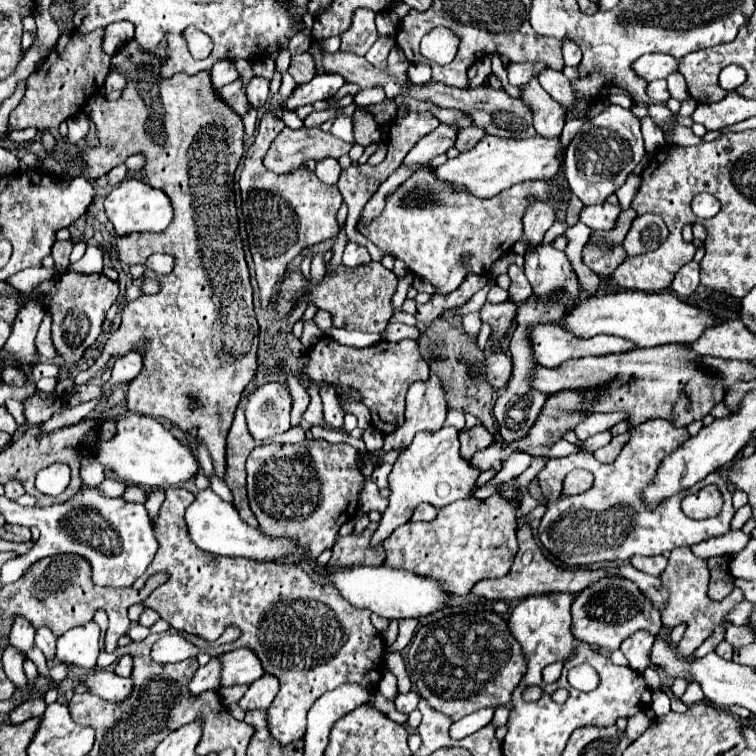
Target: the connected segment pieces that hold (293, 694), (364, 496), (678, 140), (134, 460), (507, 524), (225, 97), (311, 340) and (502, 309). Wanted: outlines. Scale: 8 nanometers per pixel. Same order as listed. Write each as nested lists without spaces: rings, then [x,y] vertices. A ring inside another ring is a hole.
[[[167,488],[165,490],[165,502],[163,502],[163,506],[161,506],[161,510],[159,510],[159,516],[153,520],[153,528],[155,528],[155,538],[157,538],[157,542],[159,542],[159,550],[157,550],[157,554],[155,554],[155,558],[153,558],[153,562],[149,564],[149,568],[145,570],[145,574],[141,576],[141,578],[137,578],[137,582],[133,584],[135,588],[143,588],[145,586],[145,582],[147,582],[147,578],[149,576],[153,576],[153,574],[159,574],[159,572],[167,572],[169,574],[169,578],[167,578],[167,582],[165,584],[161,584],[161,586],[157,586],[153,592],[151,592],[151,596],[147,598],[147,600],[143,600],[143,604],[147,606],[147,608],[153,608],[153,610],[157,610],[159,614],[161,614],[161,618],[163,620],[167,620],[173,628],[177,628],[177,630],[185,630],[185,632],[191,632],[191,634],[199,634],[199,636],[203,636],[205,640],[215,640],[215,638],[219,638],[221,634],[223,634],[223,630],[229,626],[229,624],[233,624],[233,626],[239,626],[241,628],[240,637],[233,643],[223,644],[221,646],[225,646],[225,652],[221,652],[221,654],[217,654],[217,656],[227,653],[229,651],[241,648],[241,646],[245,646],[245,648],[251,648],[257,656],[259,656],[259,660],[261,660],[261,664],[263,664],[263,668],[265,668],[265,672],[267,674],[275,674],[277,678],[279,678],[279,682],[281,682],[281,688],[279,688],[279,694],[275,696],[275,700],[273,700],[273,704],[267,708],[267,716],[269,716],[269,732],[275,736],[275,740],[279,740],[281,744],[289,744],[289,742],[295,742],[295,740],[299,740],[299,738],[303,738],[303,734],[305,734],[305,716],[307,716],[307,712],[309,712],[309,708],[311,708],[311,704],[323,694],[323,692],[327,692],[327,690],[333,690],[333,688],[337,688],[337,686],[341,686],[341,684],[345,684],[345,682],[357,682],[357,684],[363,684],[363,686],[377,686],[377,682],[381,680],[381,672],[383,672],[383,648],[385,648],[385,642],[383,642],[383,638],[381,638],[381,634],[375,630],[375,626],[371,624],[371,612],[367,612],[367,608],[351,608],[351,604],[347,604],[347,600],[343,600],[343,596],[339,596],[337,592],[335,592],[335,588],[331,588],[331,584],[315,584],[313,580],[311,580],[311,584],[309,584],[309,580],[307,580],[307,574],[303,574],[303,570],[301,568],[285,568],[285,566],[281,566],[281,564],[255,564],[253,560],[243,560],[243,558],[225,558],[225,556],[213,556],[213,560],[211,560],[211,554],[207,554],[207,552],[203,552],[203,550],[199,550],[199,548],[195,548],[195,544],[191,544],[191,540],[189,540],[189,536],[187,536],[187,526],[185,526],[185,520],[183,520],[183,512],[185,512],[185,508],[193,502],[193,494],[189,492],[189,490],[185,490],[185,488]]]
[[[367,480],[365,488],[363,488],[363,492],[361,492],[361,510],[371,512],[371,510],[375,510],[375,508],[377,508],[379,512],[383,512],[383,510],[387,508],[387,500],[381,498],[381,496],[379,496],[379,488],[377,488],[371,480]]]
[[[675,126],[673,138],[667,138],[667,142],[679,144],[679,146],[697,146],[697,144],[703,144],[703,138],[695,136],[691,128],[683,128],[683,126]]]
[[[125,412],[117,420],[117,430],[113,438],[101,438],[95,444],[95,458],[99,464],[103,464],[103,468],[111,470],[127,486],[141,488],[179,486],[191,476],[195,476],[199,470],[191,450],[183,446],[161,420],[131,412]]]
[[[531,464],[523,474],[519,474],[515,480],[511,480],[513,490],[517,492],[513,498],[505,498],[501,492],[491,494],[487,500],[477,500],[475,496],[469,496],[467,500],[459,500],[455,504],[449,504],[439,510],[437,518],[431,522],[409,522],[399,526],[385,542],[385,562],[391,568],[403,568],[409,572],[415,572],[419,576],[433,576],[451,592],[451,596],[465,596],[471,592],[471,588],[485,578],[499,578],[505,576],[511,570],[511,560],[517,552],[517,512],[521,508],[521,494],[527,492],[531,480],[537,476],[537,472],[543,468],[543,464]]]
[[[235,80],[235,82],[223,86],[219,90],[215,90],[215,92],[239,116],[243,116],[247,112],[247,96],[245,96],[245,90],[243,90],[243,86],[241,86],[239,80]]]
[[[313,319],[306,321],[303,333],[299,338],[303,346],[308,349],[314,346],[321,338],[323,338],[323,332],[316,326]]]
[[[501,302],[501,304],[487,304],[481,308],[481,320],[491,326],[491,342],[499,346],[501,338],[509,330],[509,322],[513,318],[515,306],[511,302]]]

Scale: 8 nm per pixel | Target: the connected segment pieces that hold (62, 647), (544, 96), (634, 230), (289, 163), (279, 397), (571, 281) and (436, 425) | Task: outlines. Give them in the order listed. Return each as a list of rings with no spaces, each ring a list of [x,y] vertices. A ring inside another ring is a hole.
[[[95,620],[67,630],[57,638],[57,658],[83,668],[95,668],[99,656],[99,632]]]
[[[537,76],[521,86],[521,100],[531,108],[533,126],[539,136],[555,138],[561,134],[565,124],[565,108],[551,100],[551,96],[537,82]]]
[[[655,214],[637,216],[623,240],[623,248],[627,256],[641,256],[643,252],[651,252],[659,248],[669,236],[665,222]]]
[[[285,128],[273,140],[263,162],[267,170],[275,174],[287,174],[307,164],[309,160],[319,162],[323,158],[341,158],[349,150],[349,144],[330,133],[321,132],[319,128]]]
[[[271,382],[259,386],[251,394],[245,410],[249,432],[257,440],[281,434],[291,428],[289,412],[291,412],[291,394],[285,384]]]
[[[549,244],[525,252],[525,276],[537,298],[547,300],[551,292],[559,292],[559,296],[567,298],[567,306],[579,300],[579,282],[569,258]]]
[[[429,376],[425,382],[411,384],[407,392],[405,424],[393,434],[385,436],[385,452],[393,448],[405,450],[417,432],[439,430],[447,418],[447,398],[437,376]]]

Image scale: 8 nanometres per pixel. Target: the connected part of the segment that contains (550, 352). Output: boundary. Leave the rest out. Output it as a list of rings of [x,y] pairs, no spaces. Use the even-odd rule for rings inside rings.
[[[555,324],[531,328],[531,344],[539,364],[547,368],[559,368],[559,364],[571,358],[607,356],[635,350],[635,344],[619,340],[619,336],[593,336],[579,340],[579,336],[571,336],[571,332],[563,332],[563,328]]]

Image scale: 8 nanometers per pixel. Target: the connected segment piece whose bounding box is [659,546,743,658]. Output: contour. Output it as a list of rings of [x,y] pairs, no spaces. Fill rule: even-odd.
[[[683,546],[683,548],[675,548],[669,556],[667,568],[663,570],[663,574],[659,576],[663,588],[669,590],[669,598],[667,604],[663,604],[663,608],[659,608],[661,612],[661,620],[663,626],[667,630],[673,630],[679,624],[687,624],[687,630],[683,634],[683,640],[677,644],[677,652],[679,656],[691,656],[715,630],[715,626],[725,622],[725,616],[739,604],[743,602],[743,592],[741,588],[735,588],[727,598],[723,600],[713,600],[707,594],[707,586],[709,586],[709,568],[707,568],[707,560],[695,556],[691,552],[691,548]]]

